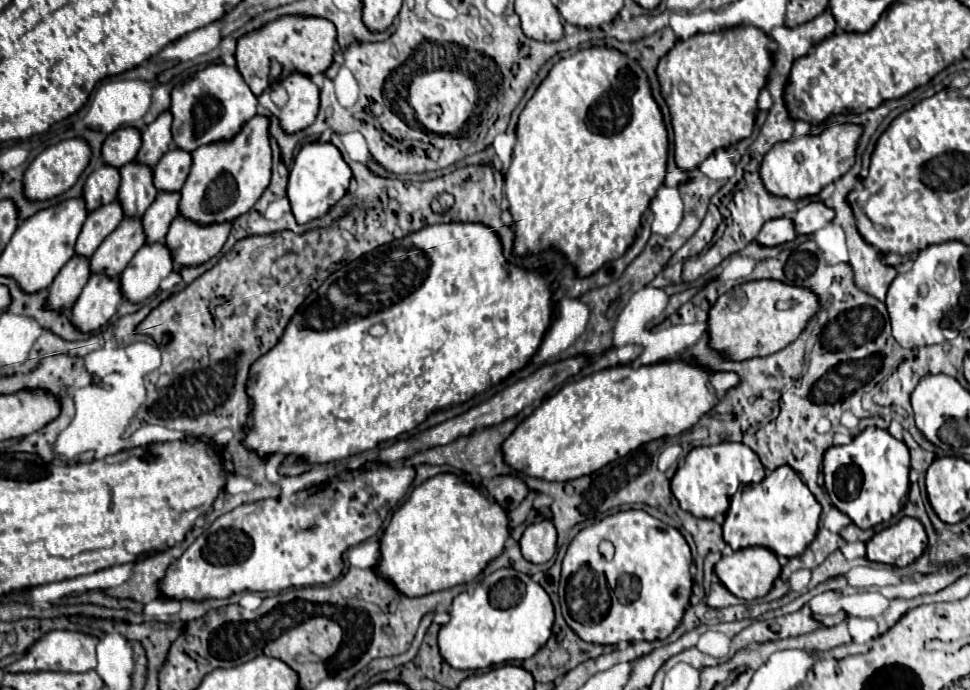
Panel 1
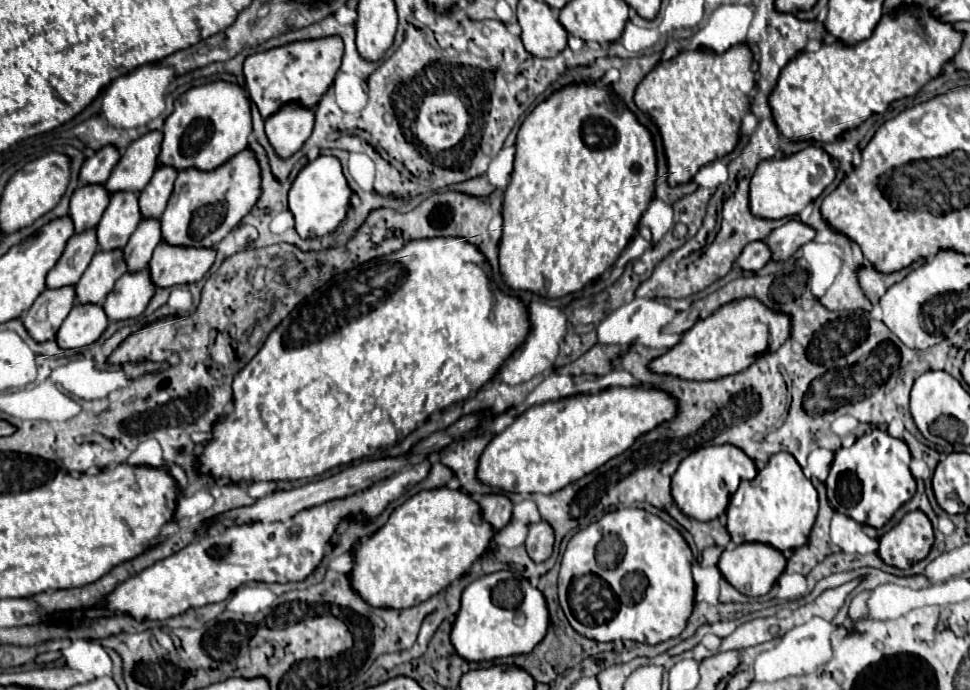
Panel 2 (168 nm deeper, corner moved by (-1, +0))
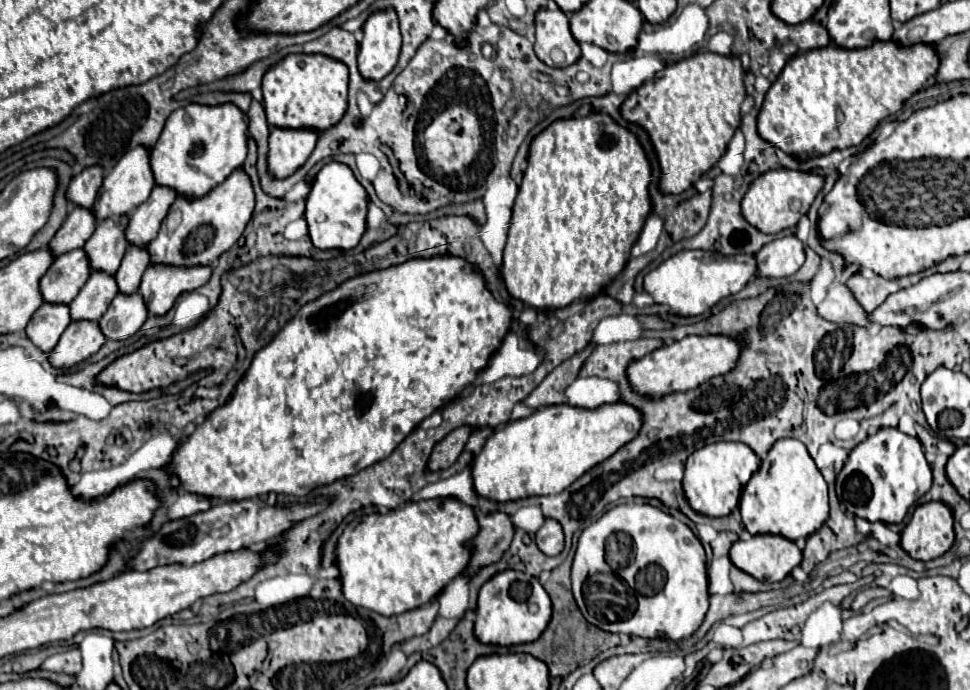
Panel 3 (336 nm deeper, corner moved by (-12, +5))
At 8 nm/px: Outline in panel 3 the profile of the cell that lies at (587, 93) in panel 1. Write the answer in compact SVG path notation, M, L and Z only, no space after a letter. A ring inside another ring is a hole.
M592 109L590 115L568 117L568 119L558 119L554 123L550 123L542 133L538 133L534 137L534 141L530 145L528 167L524 171L524 179L520 183L518 197L514 203L514 211L512 211L512 223L510 223L508 243L506 243L504 261L502 261L502 277L504 277L504 285L506 285L508 293L516 299L522 299L526 305L530 305L534 309L550 309L550 307L562 309L562 307L570 305L574 299L590 297L590 295L596 295L598 291L602 291L612 281L612 277L624 269L624 265L630 257L630 249L642 231L644 219L652 211L652 201L650 201L650 193L648 193L650 181L652 181L652 167L650 167L648 155L642 149L638 137L628 127L616 123L610 115L598 113Z

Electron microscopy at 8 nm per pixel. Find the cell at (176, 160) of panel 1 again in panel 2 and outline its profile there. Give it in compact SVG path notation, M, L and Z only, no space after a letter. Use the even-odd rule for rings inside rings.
M163 166L163 168L155 170L151 182L139 194L139 204L141 204L141 216L143 218L161 218L161 212L165 210L165 204L171 196L175 178L177 178L177 172L169 166Z

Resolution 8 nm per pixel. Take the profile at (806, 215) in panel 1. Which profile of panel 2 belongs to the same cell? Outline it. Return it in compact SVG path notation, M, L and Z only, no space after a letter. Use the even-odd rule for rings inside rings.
M789 220L787 224L783 224L777 230L773 230L767 236L765 244L769 244L769 250L773 252L771 260L785 262L797 252L797 248L801 248L807 242L811 242L813 236L815 236L815 232L809 226L801 224L799 220Z

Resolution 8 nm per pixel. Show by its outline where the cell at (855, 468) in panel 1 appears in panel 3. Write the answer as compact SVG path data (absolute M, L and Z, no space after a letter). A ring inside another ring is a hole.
M880 429L878 433L870 435L866 441L862 441L858 447L852 449L852 453L848 455L848 461L838 473L836 495L844 505L844 509L856 517L862 517L868 521L902 523L910 505L918 501L930 489L930 485L932 485L932 471L928 461L924 459L922 443L918 441L918 437L910 437L898 429Z

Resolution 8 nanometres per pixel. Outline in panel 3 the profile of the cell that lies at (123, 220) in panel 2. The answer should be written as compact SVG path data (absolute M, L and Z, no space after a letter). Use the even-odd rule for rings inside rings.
M126 215L104 219L96 227L94 235L84 245L94 271L108 271L108 273L118 271L122 257L130 245L126 239L126 229L128 229Z

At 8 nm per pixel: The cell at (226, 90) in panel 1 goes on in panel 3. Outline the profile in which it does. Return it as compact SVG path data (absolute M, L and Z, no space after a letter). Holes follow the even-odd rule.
M190 103L168 117L158 143L152 147L152 173L158 185L168 185L188 197L200 197L222 183L236 167L242 167L246 153L248 117L238 105Z

